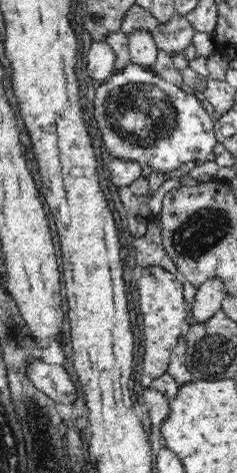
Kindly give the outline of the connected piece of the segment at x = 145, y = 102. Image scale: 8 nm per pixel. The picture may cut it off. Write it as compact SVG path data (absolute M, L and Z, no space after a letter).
M132 62L97 85L93 101L94 120L113 159L149 164L153 172L171 172L190 161L206 162L217 142L215 122L202 107L201 96L186 93Z

